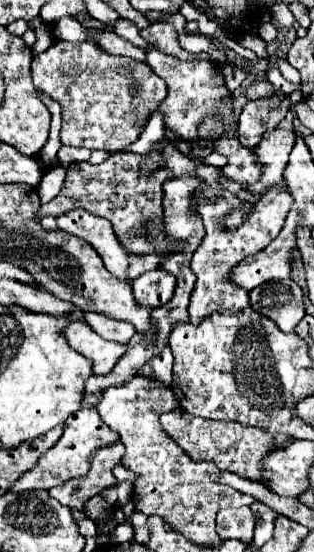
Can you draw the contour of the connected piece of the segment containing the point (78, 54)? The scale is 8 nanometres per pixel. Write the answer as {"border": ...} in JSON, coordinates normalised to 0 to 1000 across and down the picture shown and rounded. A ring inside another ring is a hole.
{"border":[[[182,74],[150,92],[105,103],[99,132],[111,158],[143,165],[194,190],[194,259],[226,266],[385,274],[392,266],[436,255],[443,223],[475,216],[475,208],[532,176],[525,147],[500,139],[475,118],[436,114],[411,103],[347,100],[277,74]],[[417,158],[443,158],[449,179],[430,183]]]}

